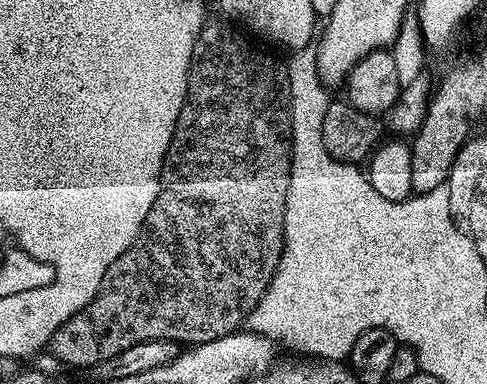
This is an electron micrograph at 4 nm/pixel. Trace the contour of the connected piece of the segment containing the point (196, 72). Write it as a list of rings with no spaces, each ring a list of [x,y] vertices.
[[[208,17],[197,36],[197,44],[191,57],[191,76],[187,79],[187,95],[163,161],[163,171],[159,173],[159,191],[157,200],[149,208],[149,216],[145,216],[145,224],[135,238],[135,242],[105,272],[105,280],[101,280],[101,288],[97,296],[81,312],[77,312],[51,337],[49,351],[59,362],[67,366],[87,366],[94,368],[101,360],[113,360],[125,348],[133,348],[133,344],[152,342],[153,340],[169,340],[180,344],[198,344],[217,340],[226,334],[236,333],[246,323],[247,317],[257,308],[261,296],[269,288],[273,276],[279,267],[283,255],[285,240],[285,208],[287,193],[291,183],[291,97],[289,96],[289,76],[286,65],[278,62],[271,54],[250,46],[230,21],[222,17]]]

